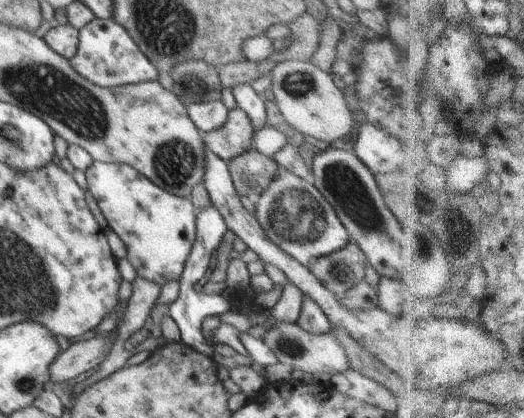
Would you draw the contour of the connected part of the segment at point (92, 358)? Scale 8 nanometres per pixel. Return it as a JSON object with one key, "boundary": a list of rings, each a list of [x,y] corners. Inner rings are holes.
{"boundary":[[[99,334],[94,339],[73,343],[67,351],[61,350],[48,368],[48,381],[51,385],[97,368],[112,348],[113,343],[108,336],[109,334]]]}

